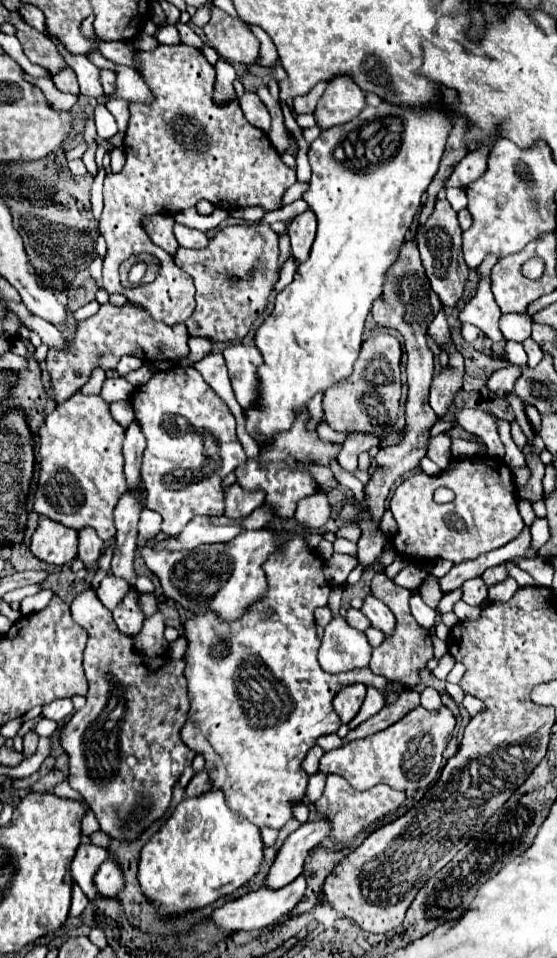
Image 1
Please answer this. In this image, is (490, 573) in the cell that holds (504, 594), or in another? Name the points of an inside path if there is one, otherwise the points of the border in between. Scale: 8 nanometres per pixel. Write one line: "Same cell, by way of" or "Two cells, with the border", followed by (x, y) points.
Two cells, with the border (488, 587), (497, 585), (499, 582), (504, 582), (508, 577), (510, 577)

